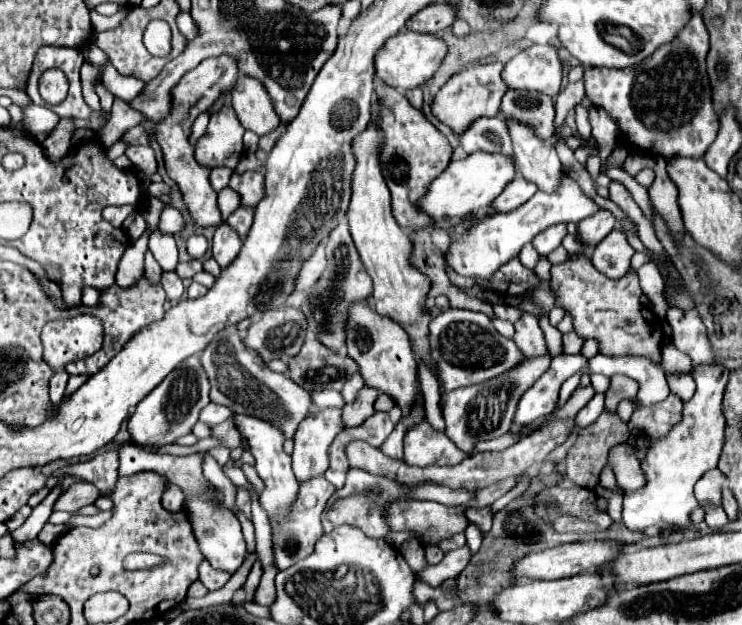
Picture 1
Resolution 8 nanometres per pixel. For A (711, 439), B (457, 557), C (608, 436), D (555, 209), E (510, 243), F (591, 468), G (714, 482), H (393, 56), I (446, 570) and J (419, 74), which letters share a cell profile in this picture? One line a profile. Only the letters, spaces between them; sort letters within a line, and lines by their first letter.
A
B I
C F
D E
G
H J

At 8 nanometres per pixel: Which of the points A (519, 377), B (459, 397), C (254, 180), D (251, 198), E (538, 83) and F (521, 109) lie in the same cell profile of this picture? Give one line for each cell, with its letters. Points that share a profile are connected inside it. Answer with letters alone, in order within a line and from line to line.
A B
C D
E
F

